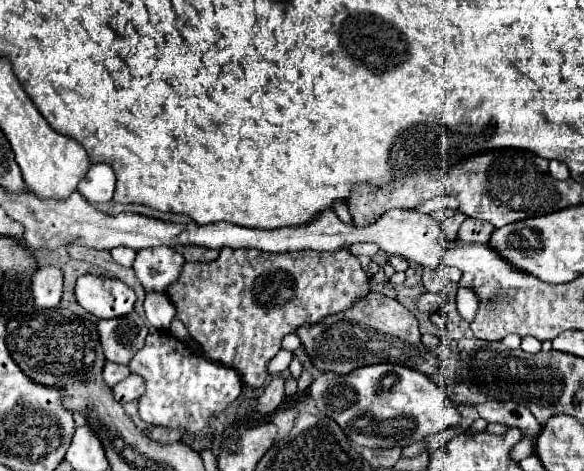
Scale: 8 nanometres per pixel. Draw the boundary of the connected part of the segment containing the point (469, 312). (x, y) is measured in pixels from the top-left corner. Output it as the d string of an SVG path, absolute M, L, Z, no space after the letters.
M458 289L456 295L456 307L458 307L458 315L464 321L472 321L476 317L476 309L478 309L478 297L472 289Z

